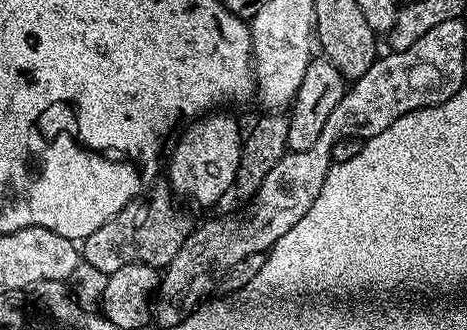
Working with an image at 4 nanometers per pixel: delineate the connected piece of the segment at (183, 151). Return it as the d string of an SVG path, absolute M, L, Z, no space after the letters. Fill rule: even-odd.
M206 113L190 122L189 127L181 135L181 140L173 147L173 156L169 159L169 183L174 196L182 195L201 207L213 207L225 194L234 190L236 170L239 169L243 129L229 115L221 113Z

